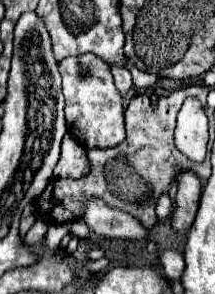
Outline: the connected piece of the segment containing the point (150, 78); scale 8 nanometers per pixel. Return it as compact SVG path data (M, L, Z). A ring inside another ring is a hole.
M127 58L127 64L129 64L129 72L131 72L131 76L133 76L133 86L135 88L139 88L139 90L145 90L145 88L149 88L149 86L153 86L155 82L159 82L159 76L157 74L151 74L151 72L143 72L143 70L137 70L135 68L135 64Z

